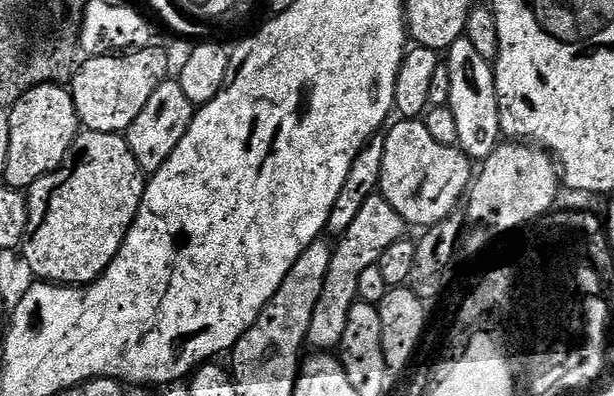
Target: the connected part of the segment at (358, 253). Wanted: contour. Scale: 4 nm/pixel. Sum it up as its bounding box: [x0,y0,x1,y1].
[308,193,408,353]

